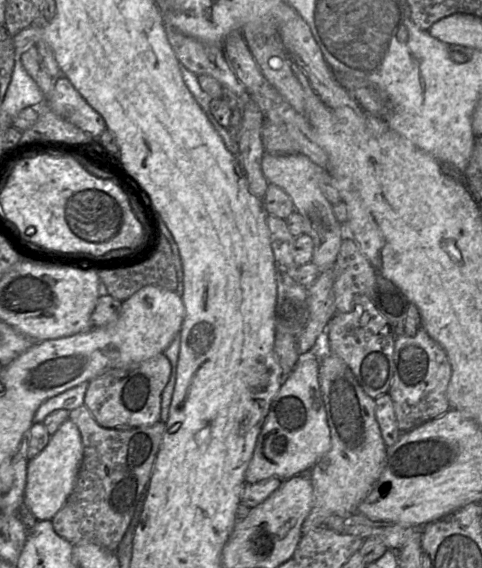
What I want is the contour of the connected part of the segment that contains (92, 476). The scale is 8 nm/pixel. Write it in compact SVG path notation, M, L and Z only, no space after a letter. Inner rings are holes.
M85 405L70 411L68 419L78 427L80 432L83 459L72 493L51 519L53 528L60 537L73 545L89 542L115 551L130 525L136 505L150 480L166 423L159 420L151 426L126 429L104 428L96 422Z

